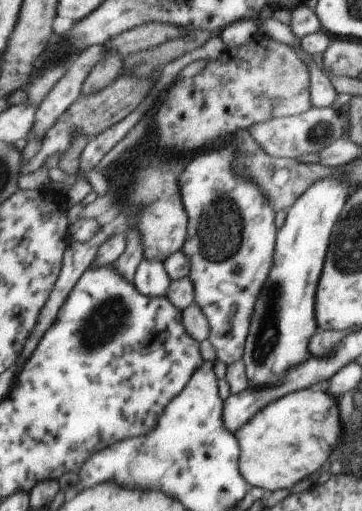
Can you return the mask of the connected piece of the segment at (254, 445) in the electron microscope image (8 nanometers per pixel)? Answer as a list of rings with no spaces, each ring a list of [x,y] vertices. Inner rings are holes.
[[[320,387],[288,393],[268,403],[237,433],[242,441],[241,472],[249,487],[262,487],[269,493],[292,487],[320,469],[330,451],[337,451],[340,433],[338,407]]]

